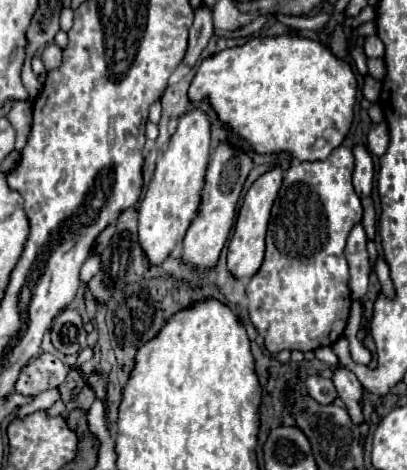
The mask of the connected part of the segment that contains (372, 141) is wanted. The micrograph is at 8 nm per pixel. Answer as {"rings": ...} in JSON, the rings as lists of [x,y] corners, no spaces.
{"rings":[[[372,130],[368,136],[368,148],[376,156],[382,156],[388,146],[388,130]]]}

